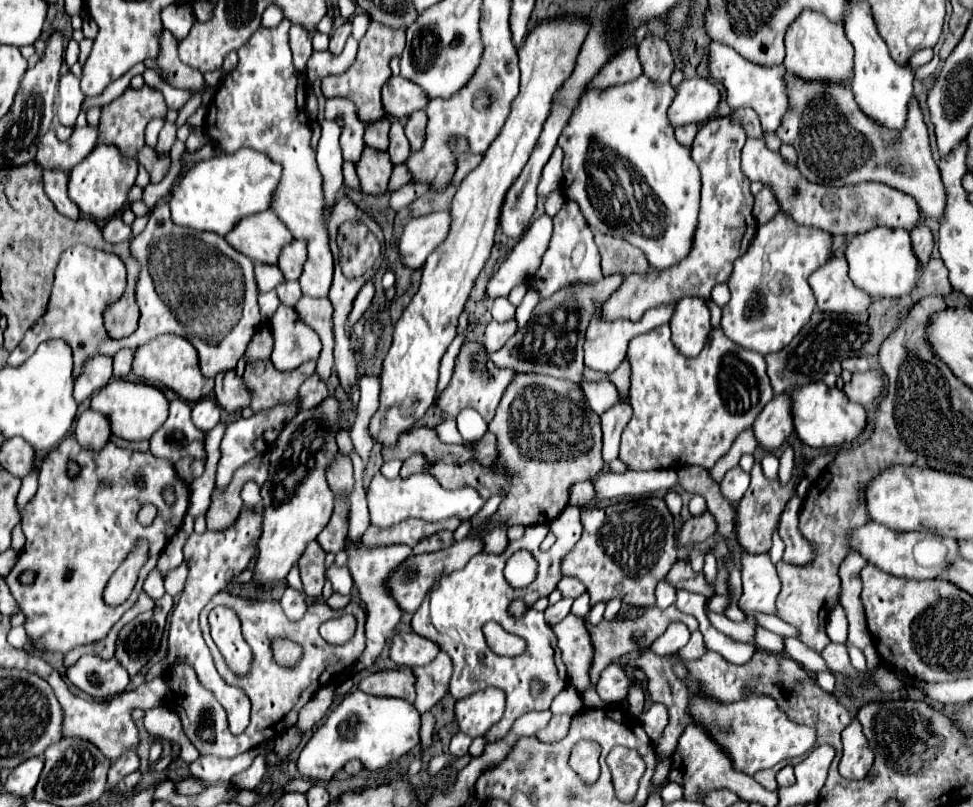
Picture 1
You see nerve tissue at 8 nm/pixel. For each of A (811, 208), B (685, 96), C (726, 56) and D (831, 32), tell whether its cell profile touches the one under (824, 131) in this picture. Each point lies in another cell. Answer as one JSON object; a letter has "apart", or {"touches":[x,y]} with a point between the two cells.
{"A":{"touches":[825,184]},"B":"apart","C":{"touches":[787,101]},"D":{"touches":[816,79]}}

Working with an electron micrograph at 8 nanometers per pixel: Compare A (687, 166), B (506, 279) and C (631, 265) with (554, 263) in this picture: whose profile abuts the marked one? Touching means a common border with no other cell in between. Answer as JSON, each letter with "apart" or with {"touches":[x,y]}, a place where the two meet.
{"A":{"touches":[581,213]},"B":{"touches":[545,250]},"C":{"touches":[599,254]}}

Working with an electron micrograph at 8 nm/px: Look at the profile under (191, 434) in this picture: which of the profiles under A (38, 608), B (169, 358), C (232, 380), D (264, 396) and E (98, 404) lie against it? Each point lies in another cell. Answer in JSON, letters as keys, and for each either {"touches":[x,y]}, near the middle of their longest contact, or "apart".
{"A":{"touches":[161,457]},"B":{"touches":[185,400]},"C":"apart","D":"apart","E":{"touches":[162,423]}}

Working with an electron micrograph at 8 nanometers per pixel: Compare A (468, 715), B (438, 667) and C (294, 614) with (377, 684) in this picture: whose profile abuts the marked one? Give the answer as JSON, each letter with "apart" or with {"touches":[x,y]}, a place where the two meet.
{"A":"apart","B":{"touches":[415,684]},"C":"apart"}

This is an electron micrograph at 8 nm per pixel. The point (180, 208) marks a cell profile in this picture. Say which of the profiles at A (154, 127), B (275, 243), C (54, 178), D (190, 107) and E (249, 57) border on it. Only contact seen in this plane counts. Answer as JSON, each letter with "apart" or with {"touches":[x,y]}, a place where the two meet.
{"A":"apart","B":{"touches":[244,215]},"C":"apart","D":"apart","E":{"touches":[266,156]}}

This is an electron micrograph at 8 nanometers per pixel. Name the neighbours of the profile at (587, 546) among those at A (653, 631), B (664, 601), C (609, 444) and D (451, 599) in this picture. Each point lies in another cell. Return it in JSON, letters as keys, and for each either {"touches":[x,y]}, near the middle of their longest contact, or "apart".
{"A":{"touches":[629,606]},"B":{"touches":[655,590]},"C":"apart","D":{"touches":[573,546]}}

